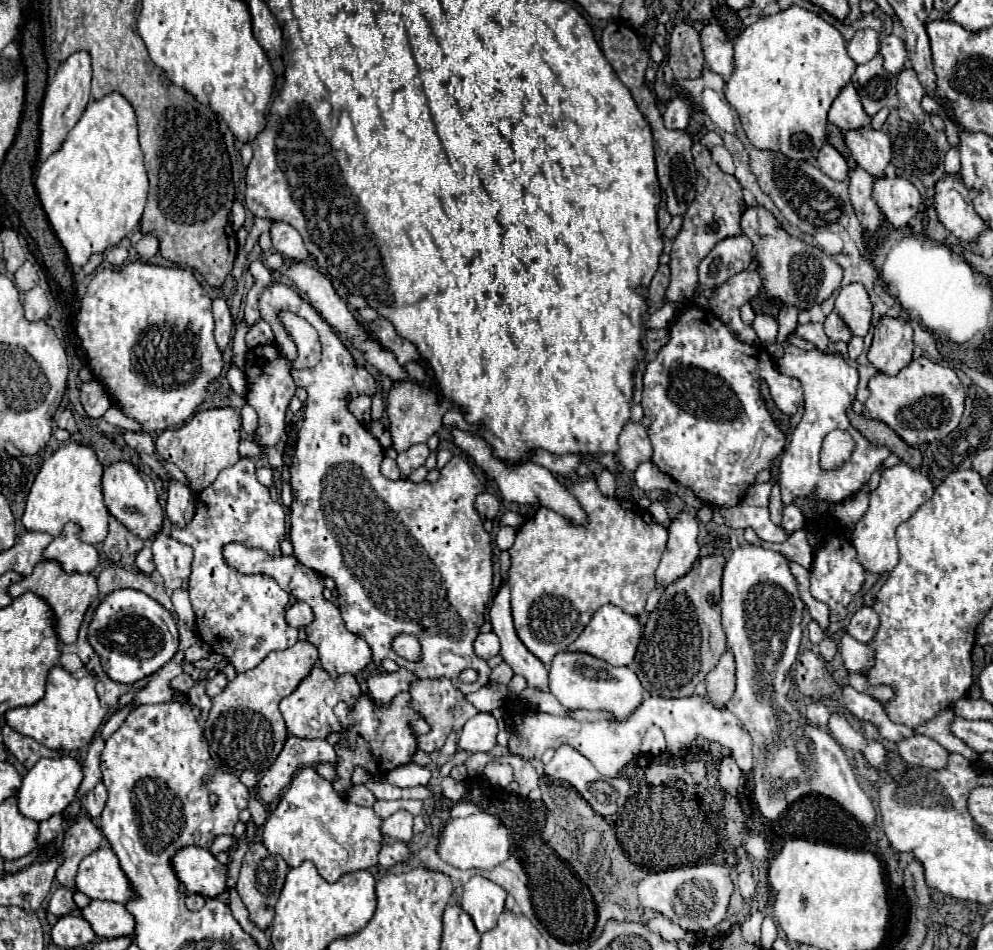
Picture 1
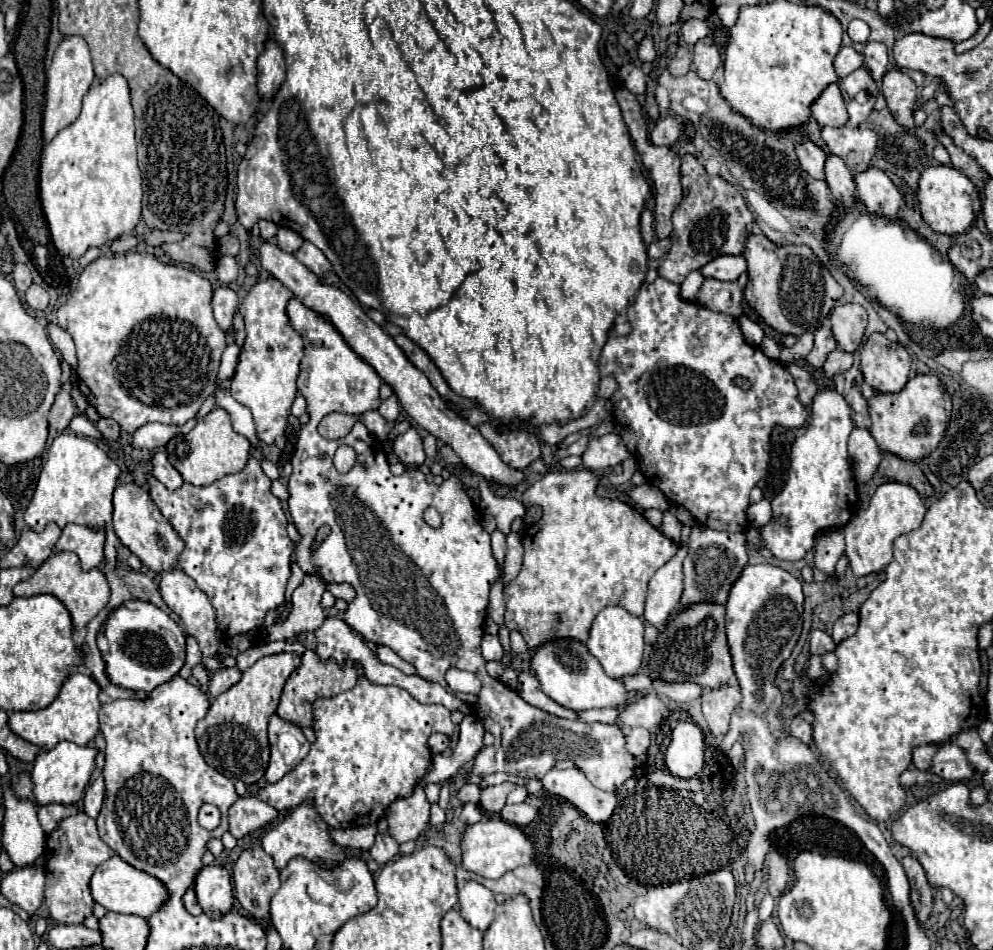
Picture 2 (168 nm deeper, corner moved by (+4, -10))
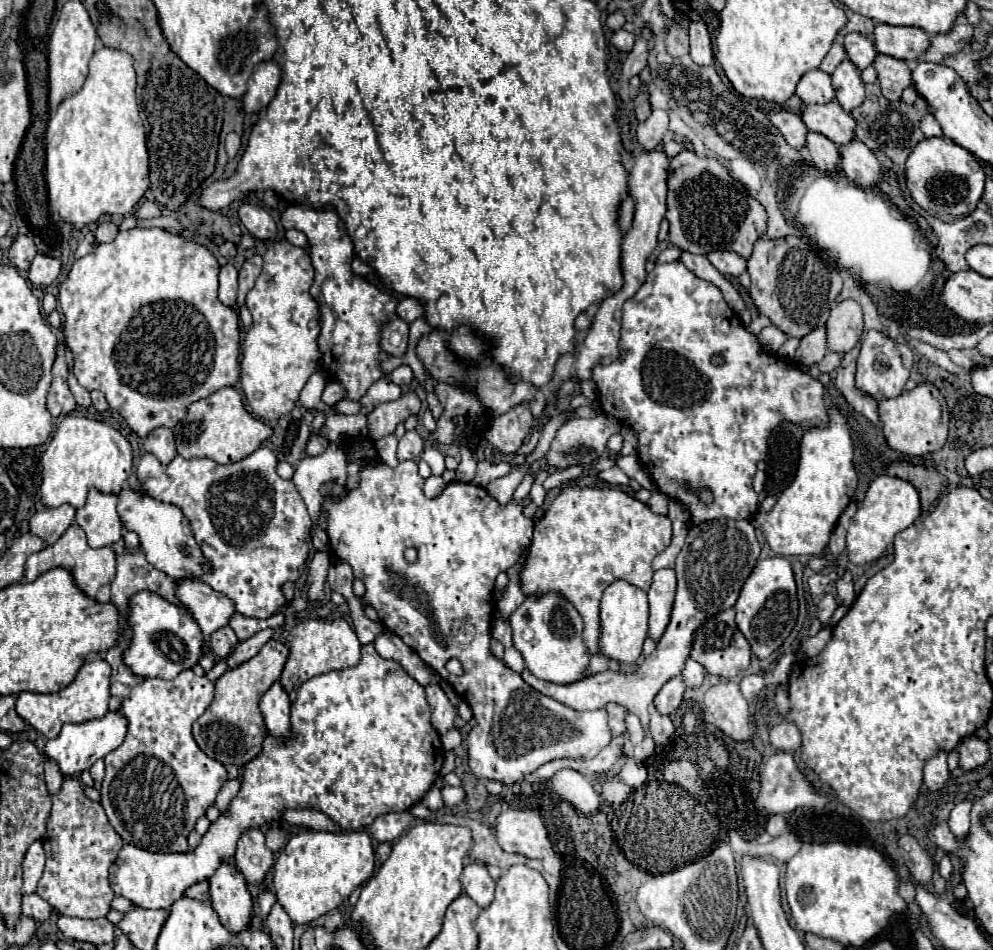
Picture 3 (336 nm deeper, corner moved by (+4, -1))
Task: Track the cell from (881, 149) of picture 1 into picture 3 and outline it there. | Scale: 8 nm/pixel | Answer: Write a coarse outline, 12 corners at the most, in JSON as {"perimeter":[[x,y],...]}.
{"perimeter":[[837,101],[805,107],[809,131],[835,145],[855,139],[857,121]]}

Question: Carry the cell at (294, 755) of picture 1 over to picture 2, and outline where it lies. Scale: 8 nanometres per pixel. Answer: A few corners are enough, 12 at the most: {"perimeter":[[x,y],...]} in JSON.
{"perimeter":[[269,716],[271,758],[265,778],[277,782],[307,756],[299,726]]}

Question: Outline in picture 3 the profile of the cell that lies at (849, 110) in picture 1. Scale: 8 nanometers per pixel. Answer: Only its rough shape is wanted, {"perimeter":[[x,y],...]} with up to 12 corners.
{"perimeter":[[821,69],[801,77],[795,95],[805,105],[825,105],[835,91]]}

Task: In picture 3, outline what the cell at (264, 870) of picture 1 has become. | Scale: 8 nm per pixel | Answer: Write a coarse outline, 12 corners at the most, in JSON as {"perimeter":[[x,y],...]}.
{"perimeter":[[265,835],[239,837],[235,865],[251,887],[263,887],[273,867]]}

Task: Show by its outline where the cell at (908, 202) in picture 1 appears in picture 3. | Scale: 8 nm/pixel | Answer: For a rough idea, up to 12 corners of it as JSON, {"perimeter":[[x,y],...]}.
{"perimeter":[[865,143],[841,145],[841,169],[863,189],[879,187],[881,165]]}

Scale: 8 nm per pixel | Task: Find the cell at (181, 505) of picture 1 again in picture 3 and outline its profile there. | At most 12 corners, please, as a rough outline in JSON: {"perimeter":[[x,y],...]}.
{"perimeter":[[159,427],[145,437],[145,451],[169,465],[177,455],[173,431]]}

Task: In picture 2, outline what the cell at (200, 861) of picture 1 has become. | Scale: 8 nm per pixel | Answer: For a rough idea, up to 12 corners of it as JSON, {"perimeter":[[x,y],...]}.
{"perimeter":[[205,866],[195,890],[207,916],[233,908],[231,874]]}

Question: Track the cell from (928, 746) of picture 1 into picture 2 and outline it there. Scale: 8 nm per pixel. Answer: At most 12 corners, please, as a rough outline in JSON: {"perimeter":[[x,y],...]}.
{"perimeter":[[957,744],[939,746],[929,772],[949,782],[975,774]]}

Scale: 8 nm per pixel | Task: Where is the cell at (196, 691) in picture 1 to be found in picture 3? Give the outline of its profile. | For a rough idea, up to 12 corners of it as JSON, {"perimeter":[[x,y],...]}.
{"perimeter":[[191,577],[177,581],[175,597],[203,631],[199,665],[211,671],[209,639],[229,623],[233,603]]}

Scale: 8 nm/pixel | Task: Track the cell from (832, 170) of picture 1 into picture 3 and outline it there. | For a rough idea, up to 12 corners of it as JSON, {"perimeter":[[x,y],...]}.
{"perimeter":[[789,111],[771,113],[771,123],[785,141],[799,151],[809,129],[799,115]]}

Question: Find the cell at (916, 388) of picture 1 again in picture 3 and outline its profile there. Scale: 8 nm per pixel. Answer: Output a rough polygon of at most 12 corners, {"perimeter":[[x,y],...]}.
{"perimeter":[[923,381],[879,401],[887,445],[911,457],[947,439],[943,395]]}

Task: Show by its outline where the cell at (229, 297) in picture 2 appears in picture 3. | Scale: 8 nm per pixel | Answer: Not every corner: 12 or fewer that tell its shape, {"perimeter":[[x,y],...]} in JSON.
{"perimeter":[[231,263],[219,273],[219,301],[235,307],[237,271]]}

